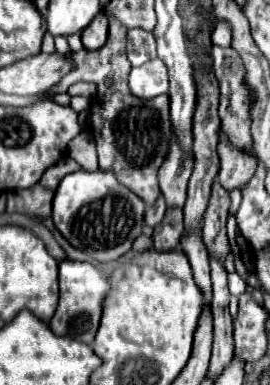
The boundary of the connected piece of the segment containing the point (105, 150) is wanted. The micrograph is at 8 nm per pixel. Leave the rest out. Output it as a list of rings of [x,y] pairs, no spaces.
[[[110,21],[108,41],[98,51],[70,53],[70,61],[74,61],[74,69],[62,77],[58,85],[54,85],[46,95],[52,97],[62,93],[62,83],[76,83],[78,79],[86,79],[98,87],[98,93],[92,101],[90,109],[90,131],[98,149],[100,169],[114,171],[118,181],[134,191],[142,201],[152,207],[160,197],[158,187],[158,169],[168,157],[170,141],[172,141],[172,125],[170,125],[170,101],[168,95],[158,95],[154,99],[138,99],[128,89],[130,63],[126,59],[126,29],[122,25],[114,25]]]

